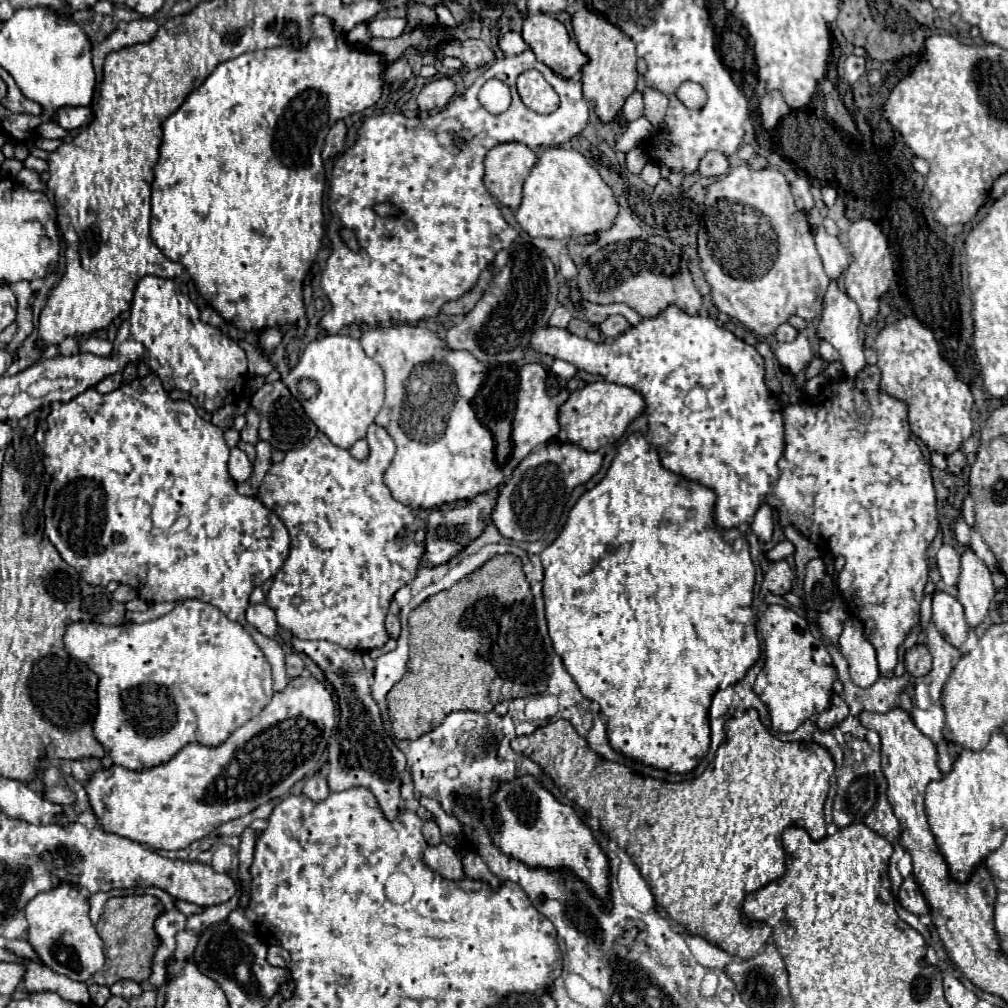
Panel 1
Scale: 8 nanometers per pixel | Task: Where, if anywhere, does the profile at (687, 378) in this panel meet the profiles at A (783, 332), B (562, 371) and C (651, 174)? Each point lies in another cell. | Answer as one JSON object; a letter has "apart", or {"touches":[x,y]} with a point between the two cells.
{"A":"apart","B":{"touches":[568,362]},"C":"apart"}

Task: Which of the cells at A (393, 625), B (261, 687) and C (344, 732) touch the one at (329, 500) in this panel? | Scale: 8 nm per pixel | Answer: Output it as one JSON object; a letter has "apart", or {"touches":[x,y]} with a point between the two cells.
{"A":{"touches":[385,619]},"B":"apart","C":{"touches":[329,642]}}

